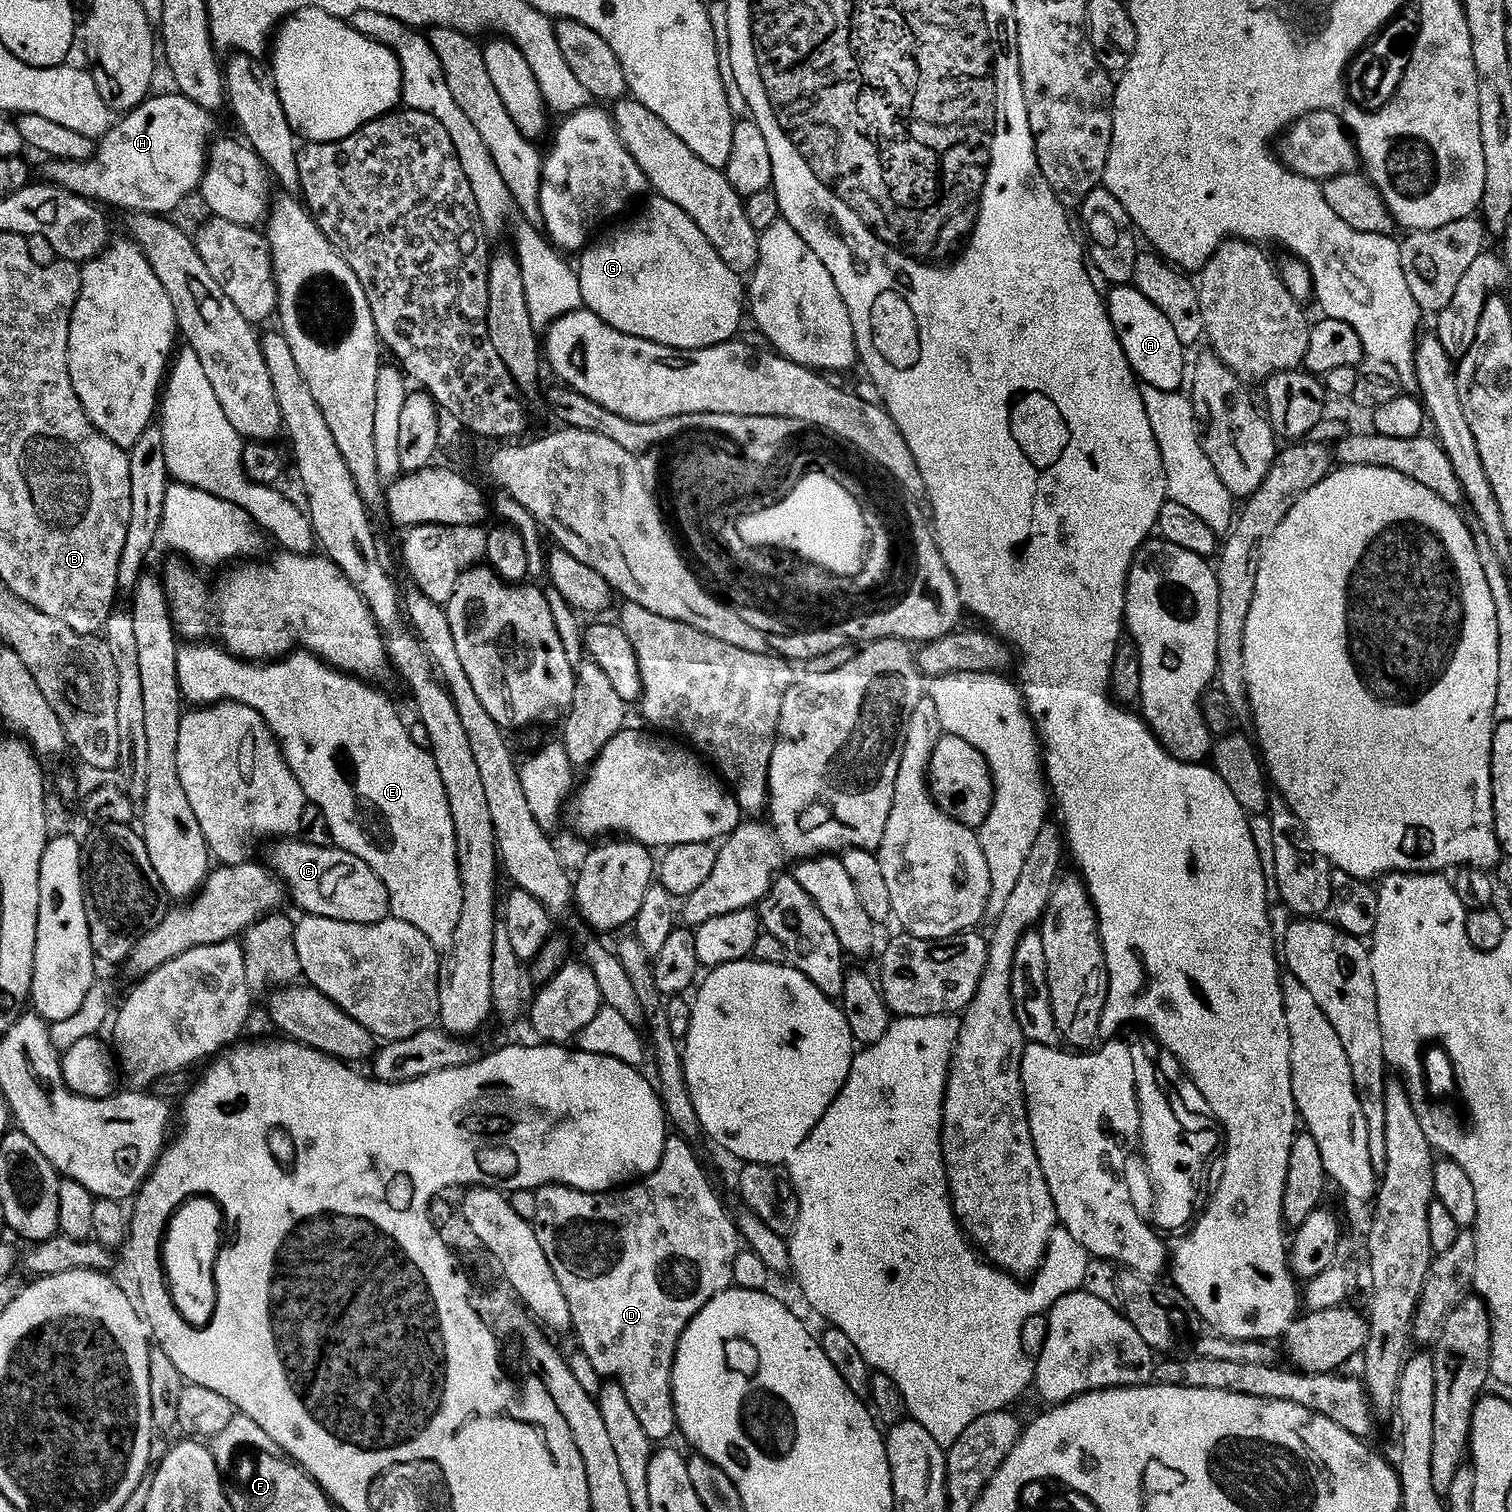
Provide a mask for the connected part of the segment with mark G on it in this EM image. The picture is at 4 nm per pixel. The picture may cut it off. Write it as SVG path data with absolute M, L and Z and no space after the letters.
M655 194L649 196L649 200L641 206L640 213L633 220L628 220L625 224L610 229L605 236L597 235L595 237L595 240L597 239L596 244L594 240L579 253L580 264L575 265L575 270L583 307L589 308L594 314L598 314L598 318L602 318L602 322L614 326L614 330L622 330L631 336L653 340L671 348L705 348L706 346L720 344L724 340L733 339L739 333L736 331L740 328L740 315L743 312L745 315L746 312L746 288L741 277L730 266L726 266L726 262L722 262L718 250L714 250L714 246L710 246L706 234L702 234L702 230L698 230L694 218L690 218L690 214L686 214L686 210L682 210L682 206L674 206L674 202L670 202L670 198L665 196Z

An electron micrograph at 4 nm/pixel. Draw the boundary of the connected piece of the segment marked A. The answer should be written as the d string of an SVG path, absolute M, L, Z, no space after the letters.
M1131 283L1112 286L1106 292L1106 307L1110 326L1128 368L1141 385L1149 384L1156 394L1172 394L1186 380L1185 349L1170 330L1165 318Z

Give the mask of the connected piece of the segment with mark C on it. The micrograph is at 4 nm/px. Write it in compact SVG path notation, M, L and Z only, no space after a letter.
M276 838L269 844L266 867L284 885L287 899L293 900L301 913L359 924L389 919L386 886L362 858L335 846L314 846L303 838Z

